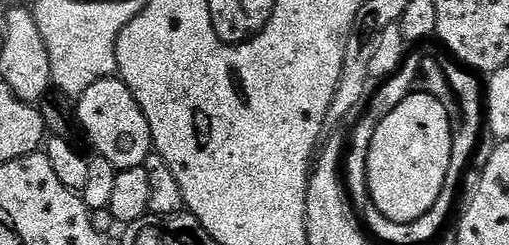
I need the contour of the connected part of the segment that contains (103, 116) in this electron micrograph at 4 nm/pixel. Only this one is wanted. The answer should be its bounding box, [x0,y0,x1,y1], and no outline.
[76,78,152,170]

